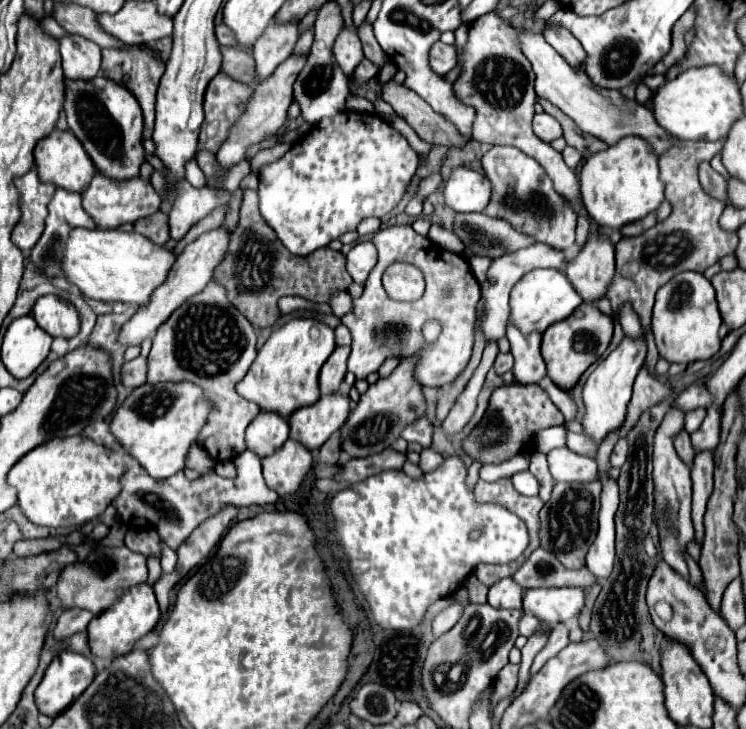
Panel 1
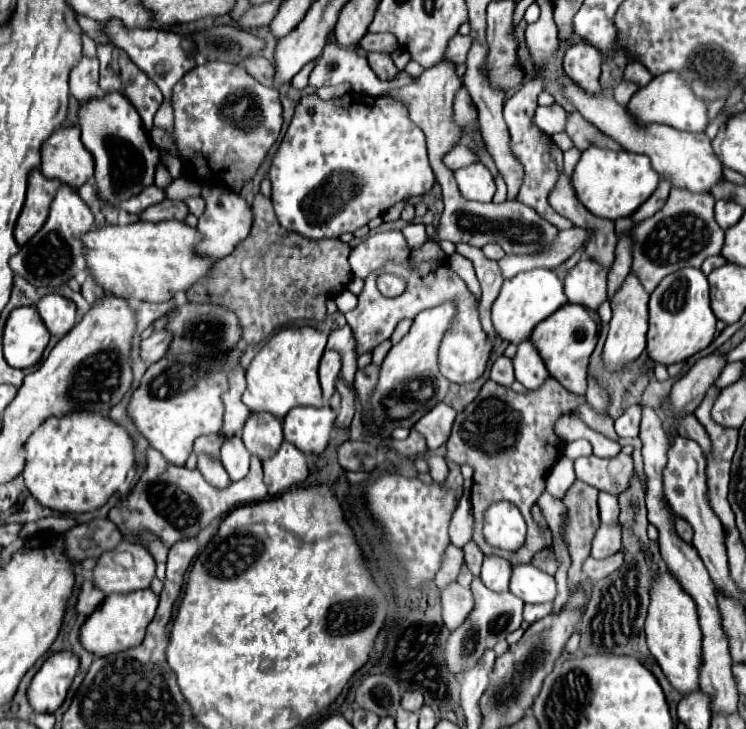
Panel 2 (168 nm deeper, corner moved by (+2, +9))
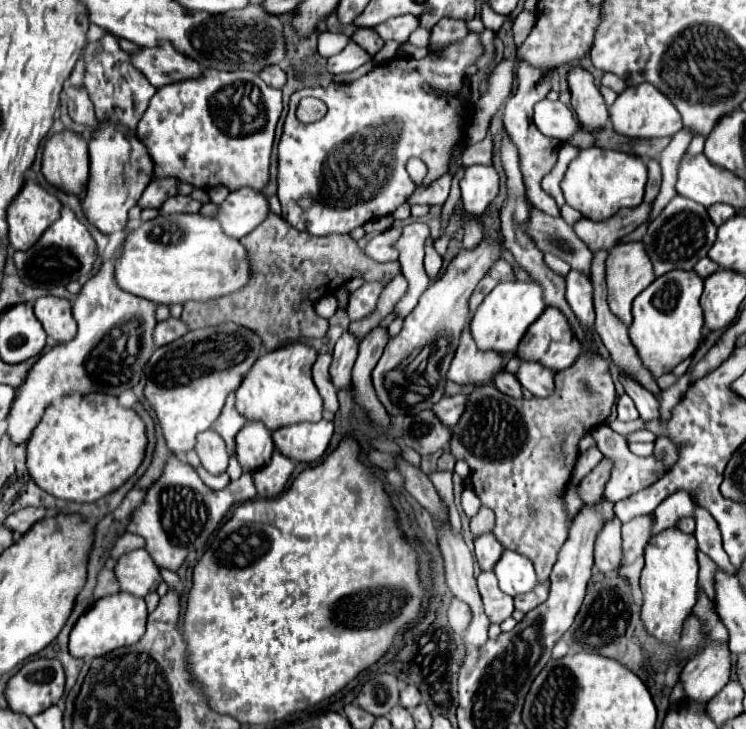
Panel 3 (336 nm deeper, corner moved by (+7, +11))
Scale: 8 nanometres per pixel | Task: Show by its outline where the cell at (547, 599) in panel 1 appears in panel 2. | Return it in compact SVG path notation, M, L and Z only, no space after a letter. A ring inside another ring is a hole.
M530 565L514 567L510 591L524 603L552 603L558 593L554 577Z

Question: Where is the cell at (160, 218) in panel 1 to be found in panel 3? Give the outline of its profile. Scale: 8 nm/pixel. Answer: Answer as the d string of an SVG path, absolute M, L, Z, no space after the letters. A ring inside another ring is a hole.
M185 195L169 197L169 201L165 201L165 205L161 205L161 213L197 213L199 209L201 209L201 203L193 197L185 197Z

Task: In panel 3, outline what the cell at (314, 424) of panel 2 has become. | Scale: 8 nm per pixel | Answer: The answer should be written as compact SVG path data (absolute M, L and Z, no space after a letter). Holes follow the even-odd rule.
M321 419L319 423L297 423L273 431L275 449L291 461L313 463L317 461L333 435L333 423Z

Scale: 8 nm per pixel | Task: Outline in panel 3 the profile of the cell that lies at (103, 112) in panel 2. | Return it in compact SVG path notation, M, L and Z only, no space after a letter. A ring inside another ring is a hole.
M101 125L99 131L91 133L89 139L89 155L91 155L91 173L85 199L81 201L83 213L91 225L95 225L101 233L111 235L115 231L125 231L127 227L127 213L131 207L137 205L145 185L149 185L153 175L153 161L129 129L123 125Z

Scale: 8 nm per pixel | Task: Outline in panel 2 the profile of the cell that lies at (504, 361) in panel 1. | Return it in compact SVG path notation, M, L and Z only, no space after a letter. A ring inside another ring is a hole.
M498 357L492 365L492 371L490 371L490 379L500 383L500 385L506 385L510 387L512 381L514 381L514 369L512 369L512 359L508 357Z

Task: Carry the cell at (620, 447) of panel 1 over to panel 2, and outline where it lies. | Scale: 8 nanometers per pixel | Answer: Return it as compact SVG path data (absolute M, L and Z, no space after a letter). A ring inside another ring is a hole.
M640 405L628 407L626 413L614 421L614 429L616 429L618 437L638 437L640 419L642 419Z

